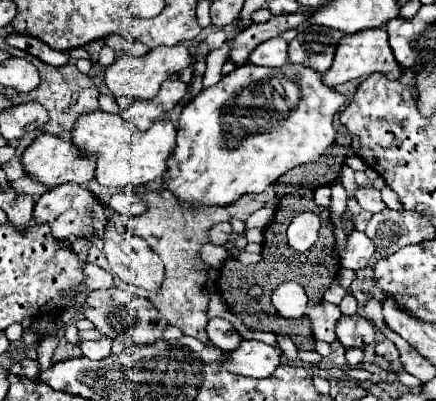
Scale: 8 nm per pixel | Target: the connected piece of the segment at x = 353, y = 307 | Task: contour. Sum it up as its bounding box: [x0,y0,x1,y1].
[339,288,359,316]

